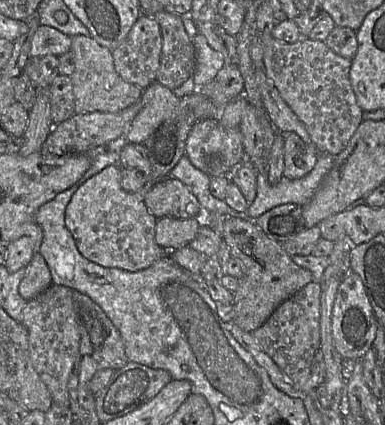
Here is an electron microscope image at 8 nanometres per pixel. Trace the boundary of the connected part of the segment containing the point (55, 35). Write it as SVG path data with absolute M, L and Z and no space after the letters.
M38 25L33 34L30 56L60 55L71 49L71 36L48 26Z

